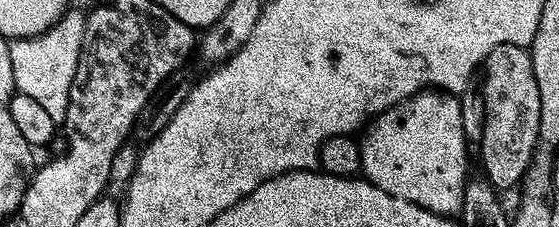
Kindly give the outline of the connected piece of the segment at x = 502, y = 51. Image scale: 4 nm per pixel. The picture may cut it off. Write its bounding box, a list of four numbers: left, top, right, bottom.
[480,44,540,191]

